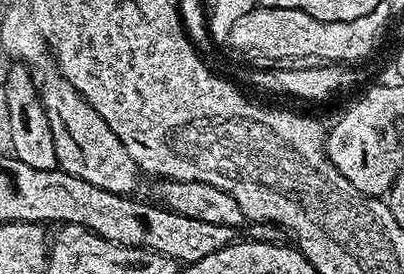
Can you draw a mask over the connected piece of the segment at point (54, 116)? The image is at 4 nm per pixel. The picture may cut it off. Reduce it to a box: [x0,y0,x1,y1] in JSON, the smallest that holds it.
[41,69,141,196]

